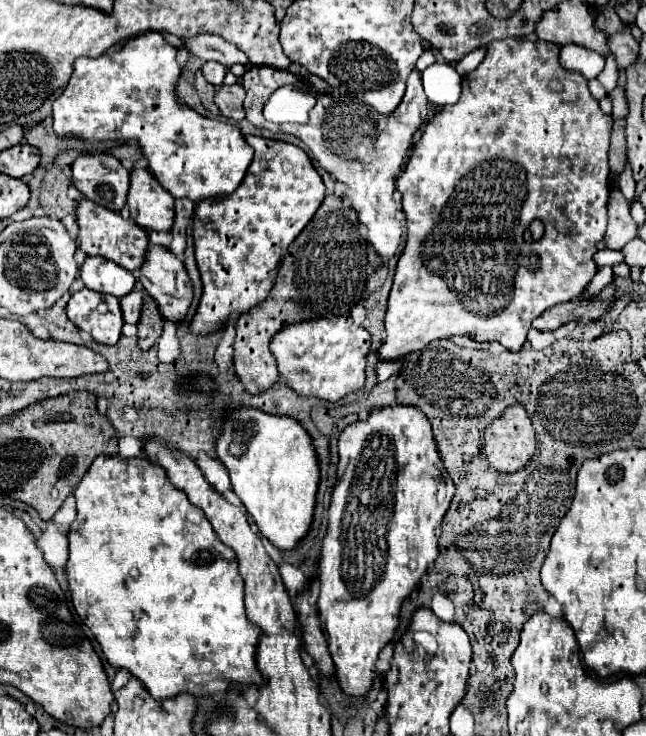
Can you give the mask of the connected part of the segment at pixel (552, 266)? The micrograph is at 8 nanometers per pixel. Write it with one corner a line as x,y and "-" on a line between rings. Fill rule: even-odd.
506,38
496,40
488,44
486,56
480,62
480,66
464,76
462,80
462,94
460,100
452,106
444,106
430,124
426,124
420,142
414,146
412,156
404,168
404,172
396,180
396,188
402,194
402,208
406,214
406,246
402,254
398,256
396,274
394,274
394,286
390,290
388,298
388,312
386,312
386,338
382,346
376,350
380,362
396,362
412,352
418,352
426,348
432,340
438,338
450,338
456,334
470,336
478,342
500,342
510,352
518,352
522,344
526,342
526,334
530,330
532,320
542,314
546,308
570,302
578,298
584,288
588,286
590,278
596,274
594,254
596,244
602,240
606,232
606,204
610,196
610,182
608,182
608,146
610,146
610,130
612,130
612,118
600,112
598,100
592,98
588,90
588,82
580,72
568,72
558,62
560,46
552,42
530,42
520,38
-
538,218
544,222
546,232
544,236
534,244
524,244
524,230
530,226
530,222
-
470,220
476,220
474,226
470,226
-
510,252
514,252
514,268
510,268

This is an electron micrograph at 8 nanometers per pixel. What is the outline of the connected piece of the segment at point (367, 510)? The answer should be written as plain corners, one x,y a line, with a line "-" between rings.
396,404
396,406
382,406
382,408
372,408
368,414
368,420
358,420
354,424
348,424
338,440
338,454
340,454
340,462
338,462
338,482
332,494
332,504
330,504
330,512
328,512
328,534
324,538
324,546
322,546
322,562
320,562
320,598
318,598
318,618
322,624
322,630
326,634
326,642
328,642
328,650
334,662
334,676
342,688
344,694
348,696
364,696
374,680
374,670
376,670
376,660
380,650
392,640
396,628
398,628
398,614
400,614
400,604
404,602
404,598
412,592
412,588
420,582
422,574
428,570
428,566
436,560
438,556
438,528
440,522
450,506
450,500
454,496
454,484
438,456
436,450
436,442
432,436
432,428
428,418
424,416
424,412
420,412
414,406
404,406
404,404

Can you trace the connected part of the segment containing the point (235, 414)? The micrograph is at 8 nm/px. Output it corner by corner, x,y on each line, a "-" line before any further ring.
254,406
226,408
216,454
226,466
234,494
252,514
260,534
278,550
294,550
310,532
320,484
318,452
308,430
288,414
266,414

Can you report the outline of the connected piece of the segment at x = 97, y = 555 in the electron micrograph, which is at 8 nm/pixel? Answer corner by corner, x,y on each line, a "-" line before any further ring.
118,454
116,456
98,456
92,462
92,466
88,468
88,472
84,474
78,488
74,490
74,498
76,498
78,514
76,514
76,520
72,522
70,532
68,532
68,542
70,542
70,546
68,546
70,554
68,554
68,564
66,564
68,588
70,588
70,596
72,596
72,604
74,604
76,614
80,618
84,618
84,624
92,630
92,634
98,640
98,644
100,644
110,666
130,670
130,674
140,678
142,684
152,694
152,698
156,698
156,700
176,696
178,692
190,692
194,696
222,694
230,686
230,684
226,684
226,680
234,680
236,686
264,684
264,680
256,668
256,660
254,660
256,642
258,642
262,632
258,626
254,626
246,618
246,612
244,612
244,580
238,574
236,554
230,546
218,542
218,536
206,518
202,518
200,522
192,522
188,518
188,512
192,512
196,508
190,504
190,500
186,498
186,494
182,490
172,486
166,472
158,464
152,464
146,458
122,458

